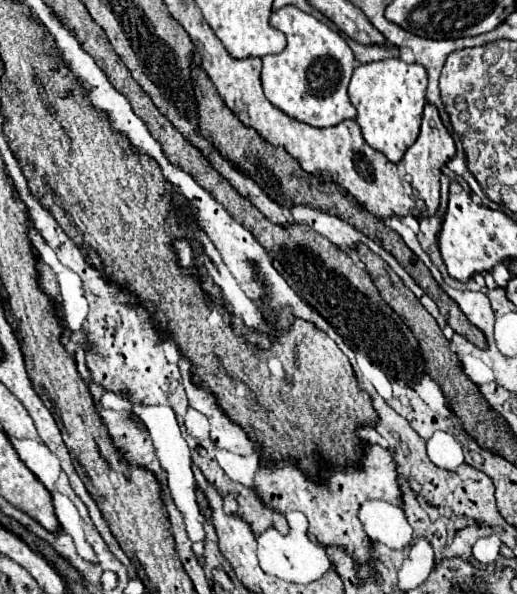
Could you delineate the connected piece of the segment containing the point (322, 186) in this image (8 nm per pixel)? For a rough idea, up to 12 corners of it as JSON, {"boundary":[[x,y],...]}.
{"boundary":[[192,67],[200,133],[282,207],[308,205],[392,253],[476,347],[484,333],[382,219],[244,127]]}

